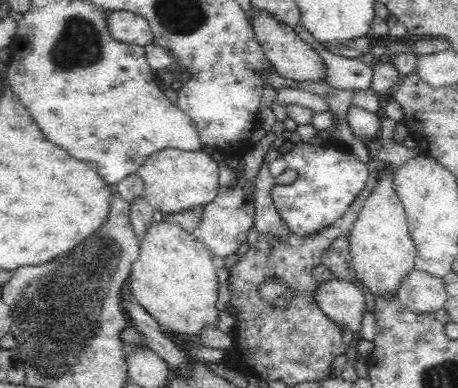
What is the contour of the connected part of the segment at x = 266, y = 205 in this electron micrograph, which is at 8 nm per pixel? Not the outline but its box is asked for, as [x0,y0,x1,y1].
[254,169,296,239]

